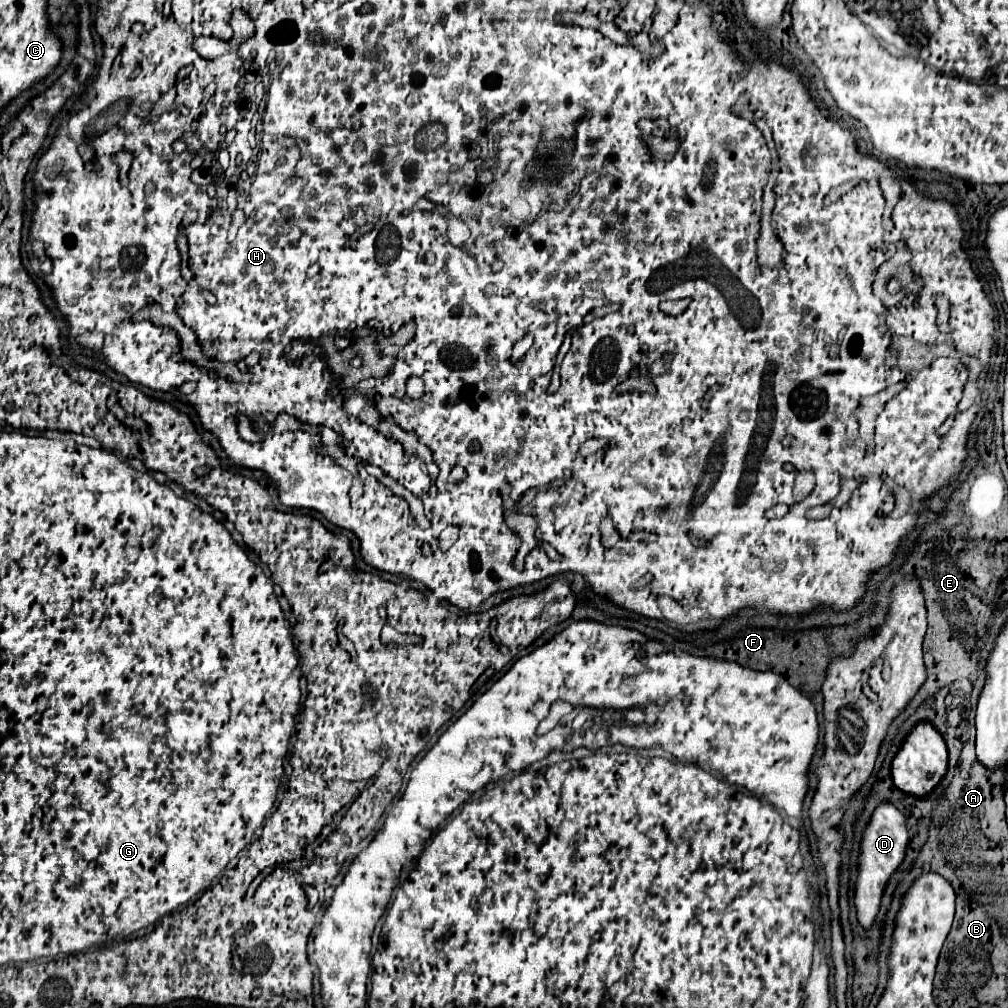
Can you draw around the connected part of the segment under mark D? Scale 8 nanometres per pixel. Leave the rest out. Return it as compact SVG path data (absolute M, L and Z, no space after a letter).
M881 804L875 810L875 814L873 814L865 834L863 834L861 860L859 860L859 878L857 878L857 886L855 886L857 918L859 918L859 924L865 930L869 930L875 922L875 916L881 908L883 892L885 892L891 876L895 874L895 870L901 866L901 862L905 858L907 844L909 844L909 832L907 832L903 814L893 804Z

